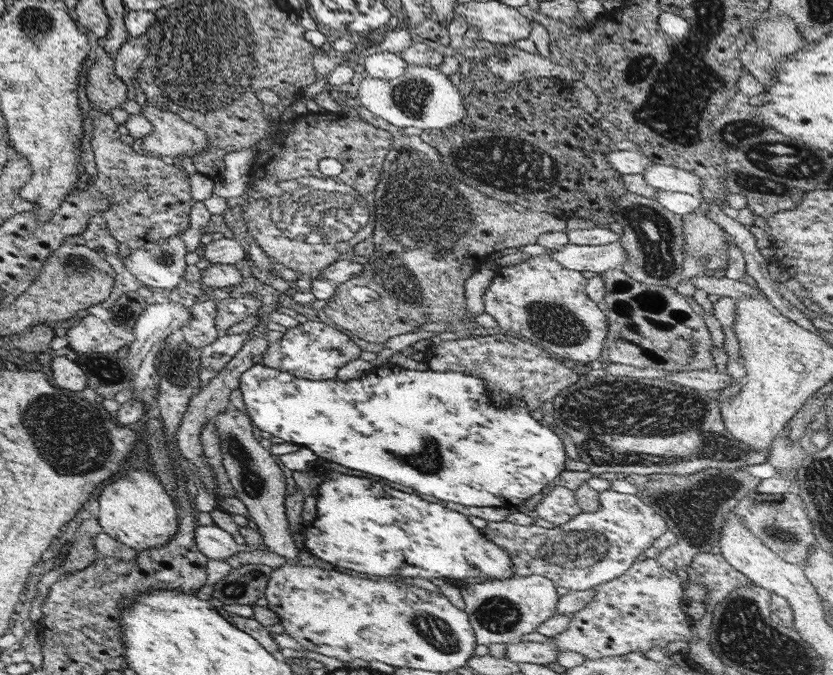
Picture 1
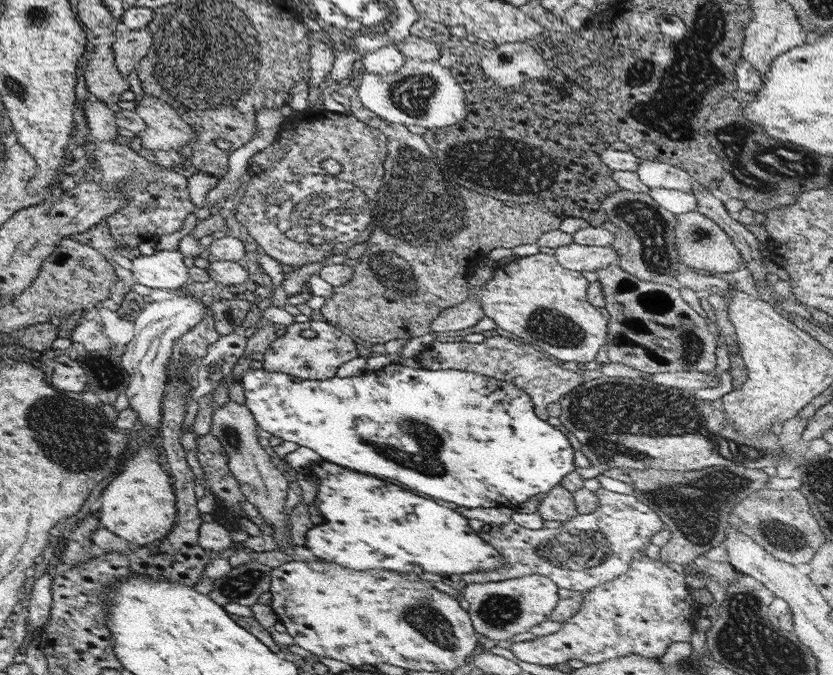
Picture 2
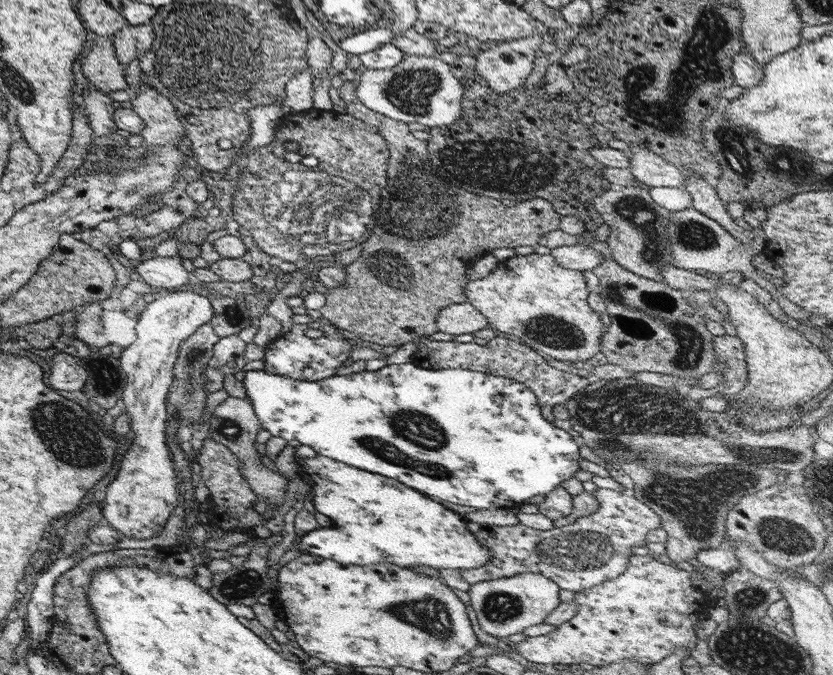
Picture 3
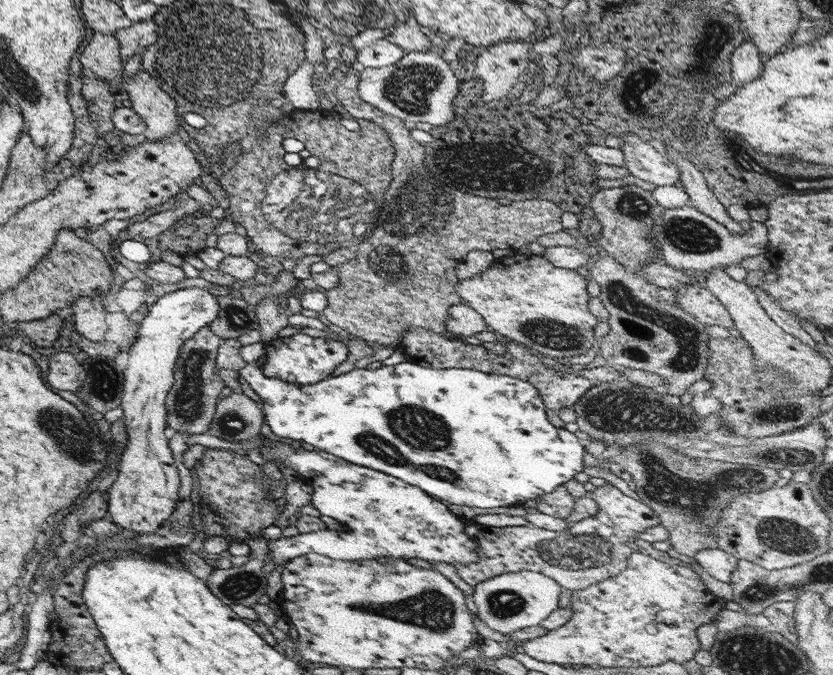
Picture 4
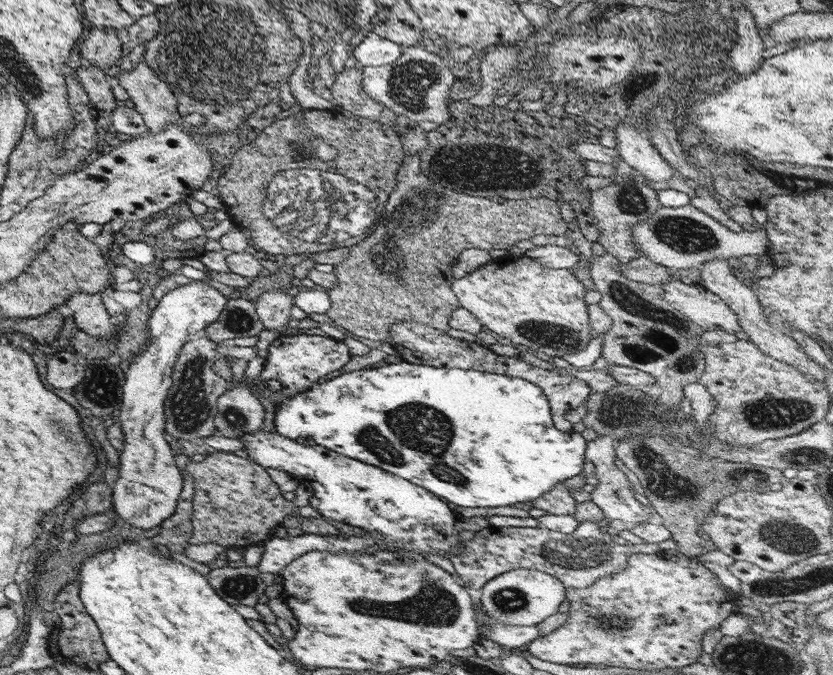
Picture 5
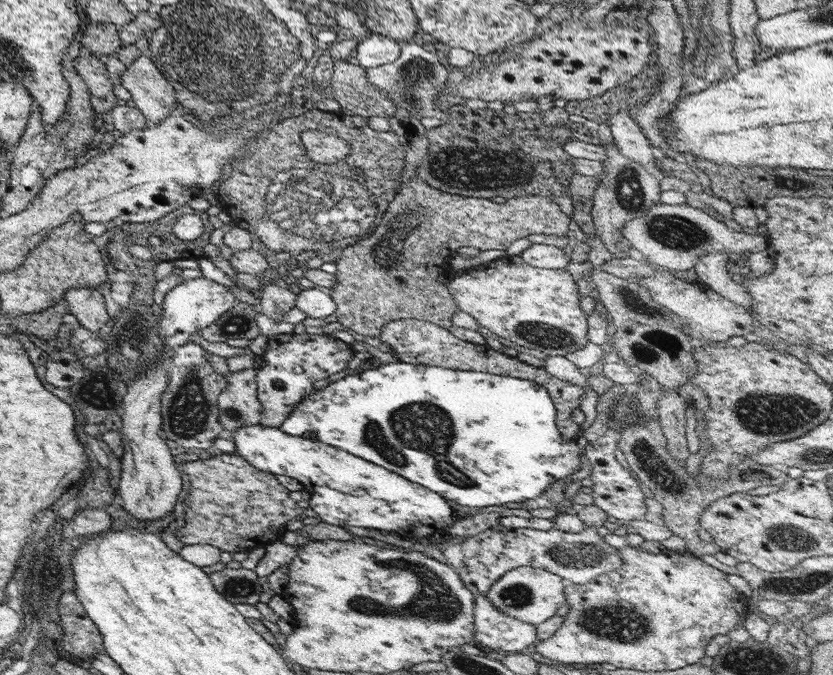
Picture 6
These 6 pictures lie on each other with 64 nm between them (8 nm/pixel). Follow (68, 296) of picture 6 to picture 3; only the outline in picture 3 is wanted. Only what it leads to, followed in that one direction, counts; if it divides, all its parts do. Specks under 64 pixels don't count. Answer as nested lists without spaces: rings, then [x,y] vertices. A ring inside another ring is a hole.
[[[98,301],[85,303],[76,309],[74,336],[87,345],[102,347],[108,344],[103,336],[102,309]]]

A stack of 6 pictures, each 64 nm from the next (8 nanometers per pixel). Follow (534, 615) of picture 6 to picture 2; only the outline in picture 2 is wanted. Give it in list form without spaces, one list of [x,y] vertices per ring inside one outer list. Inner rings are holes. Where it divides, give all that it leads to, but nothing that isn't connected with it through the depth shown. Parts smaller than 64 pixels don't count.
[[[527,575],[507,580],[466,584],[461,594],[468,602],[467,614],[473,630],[491,640],[510,641],[513,634],[527,632],[529,628],[547,620],[557,604],[557,586],[541,575]]]

